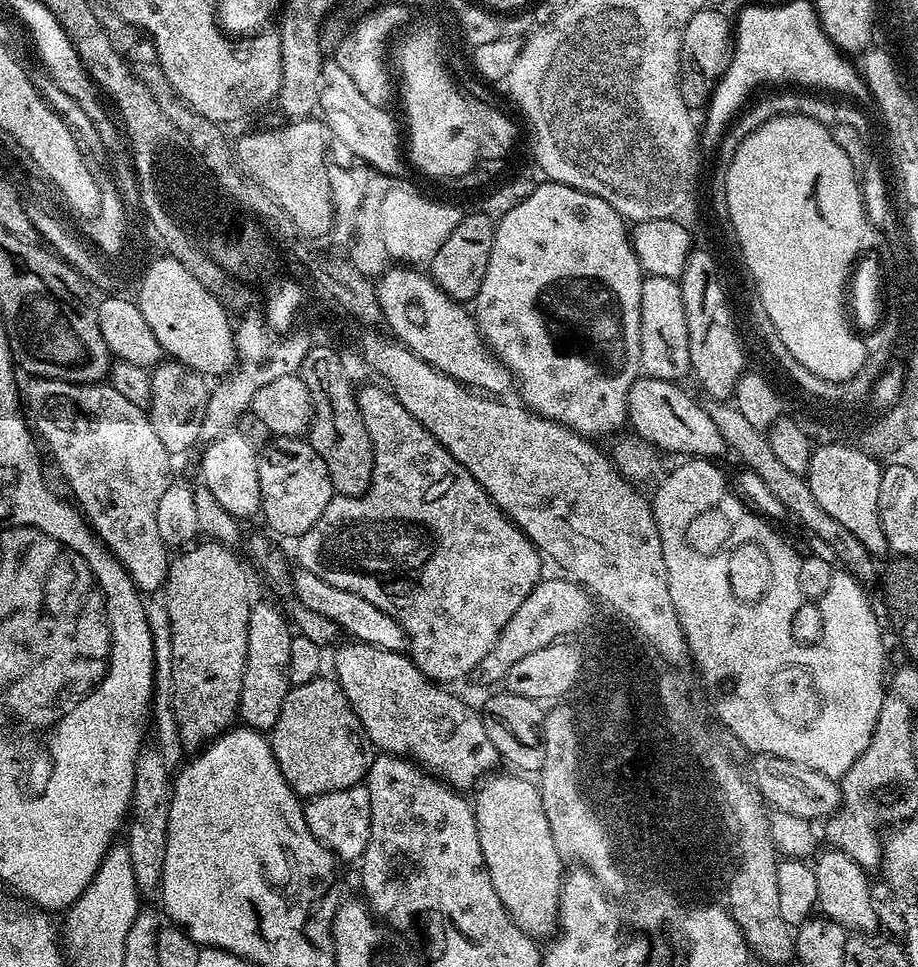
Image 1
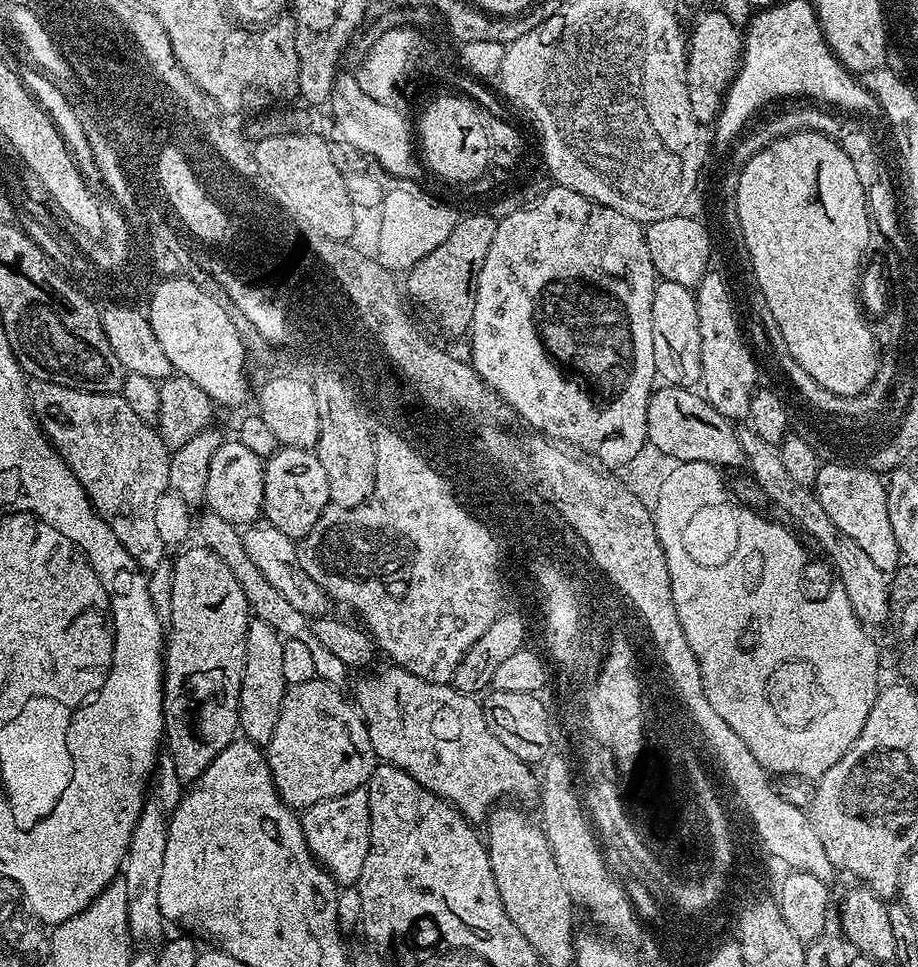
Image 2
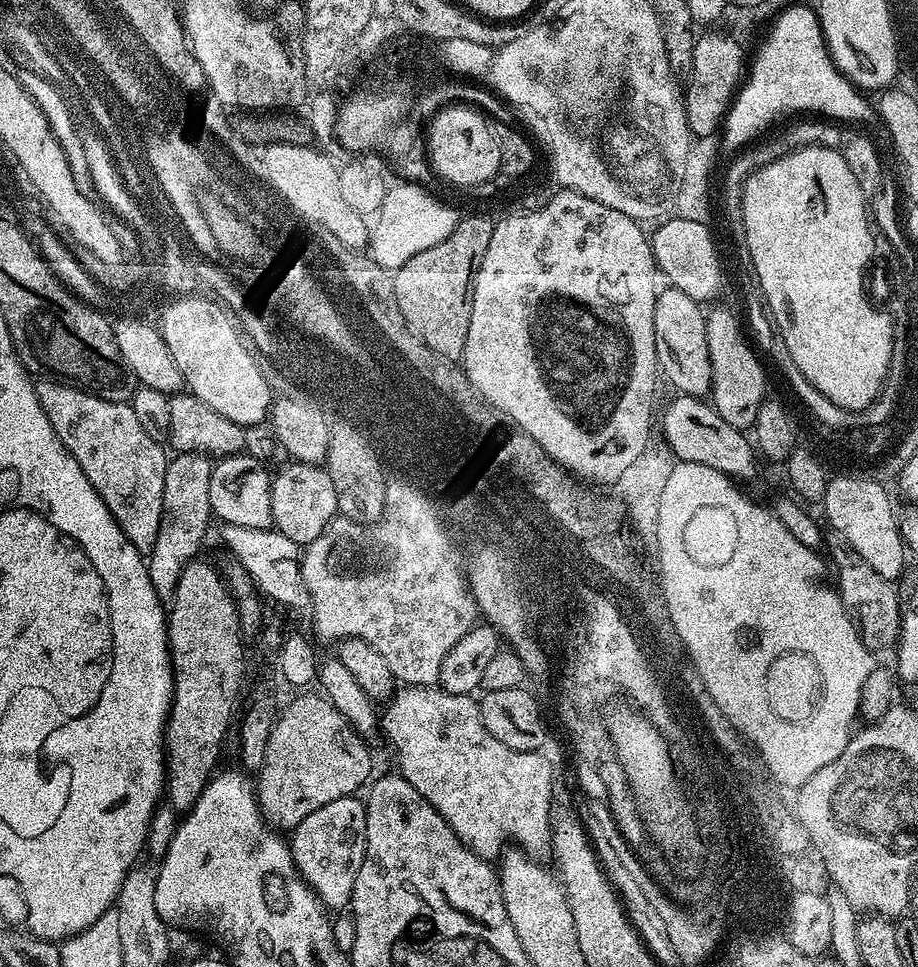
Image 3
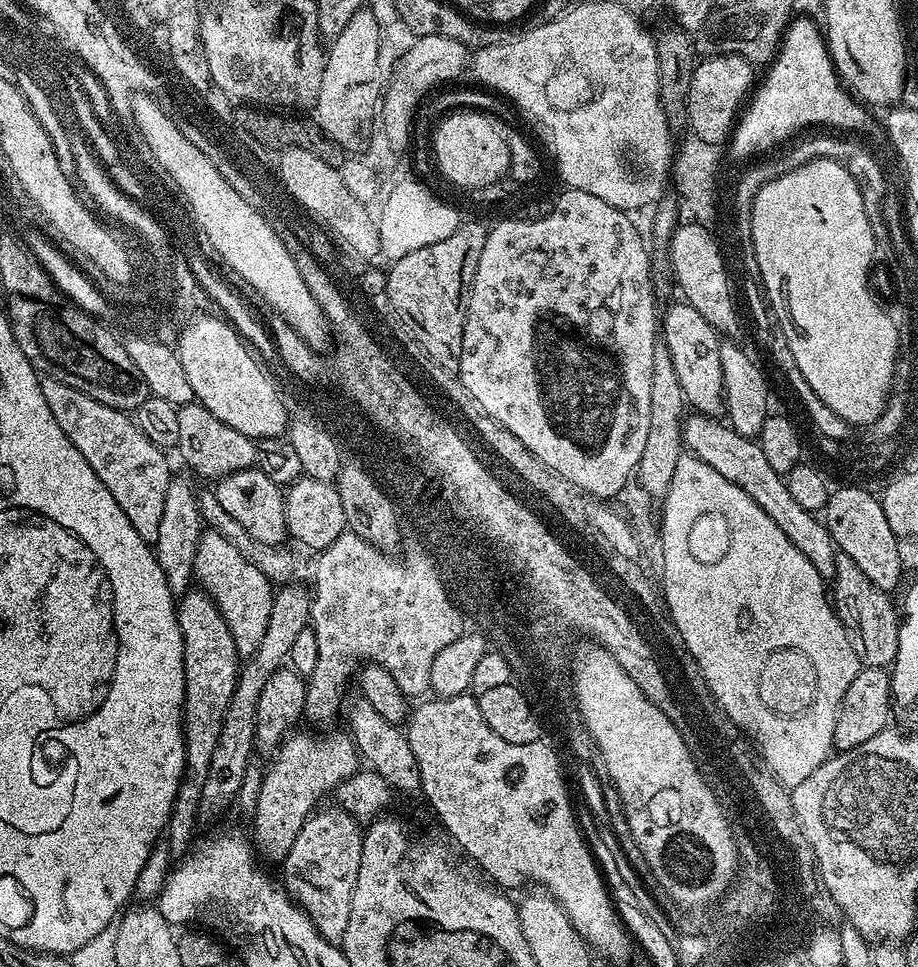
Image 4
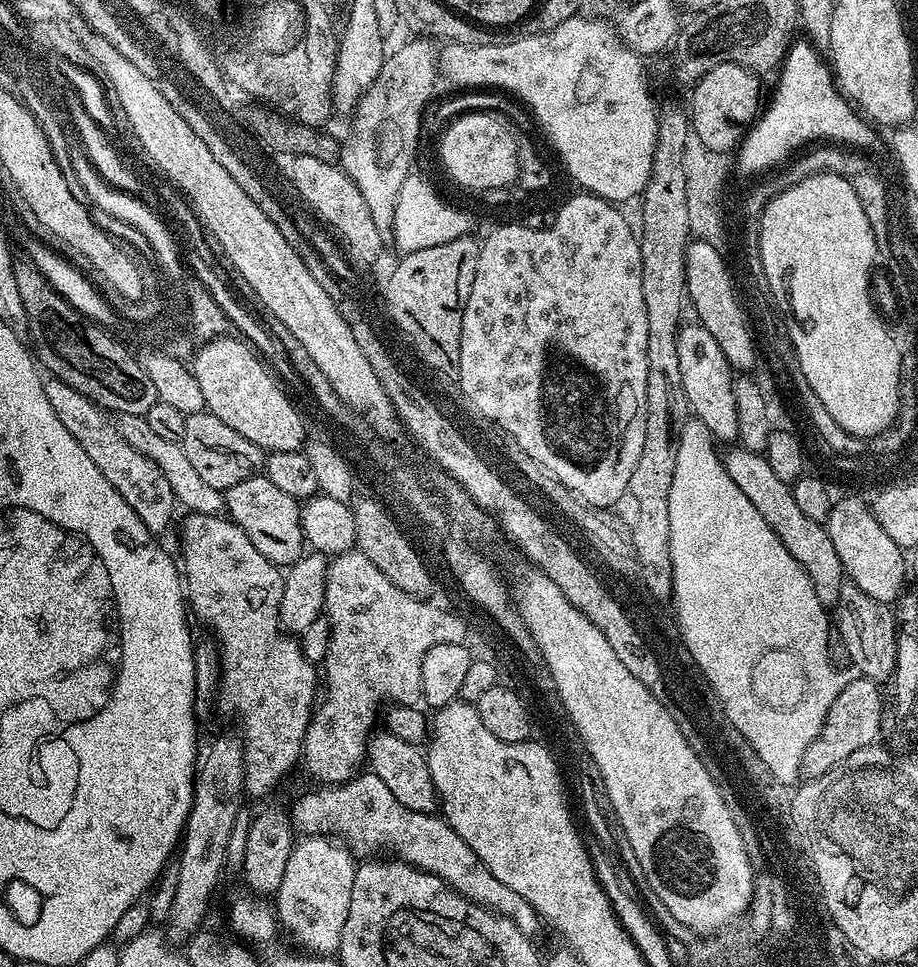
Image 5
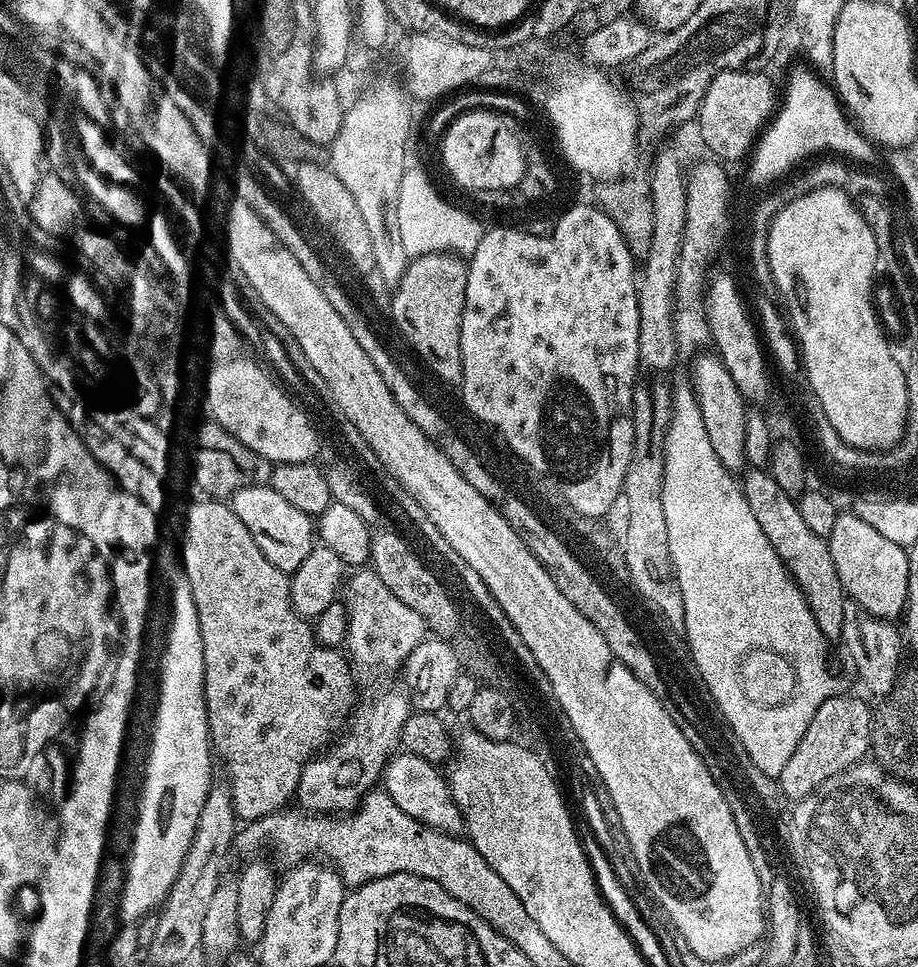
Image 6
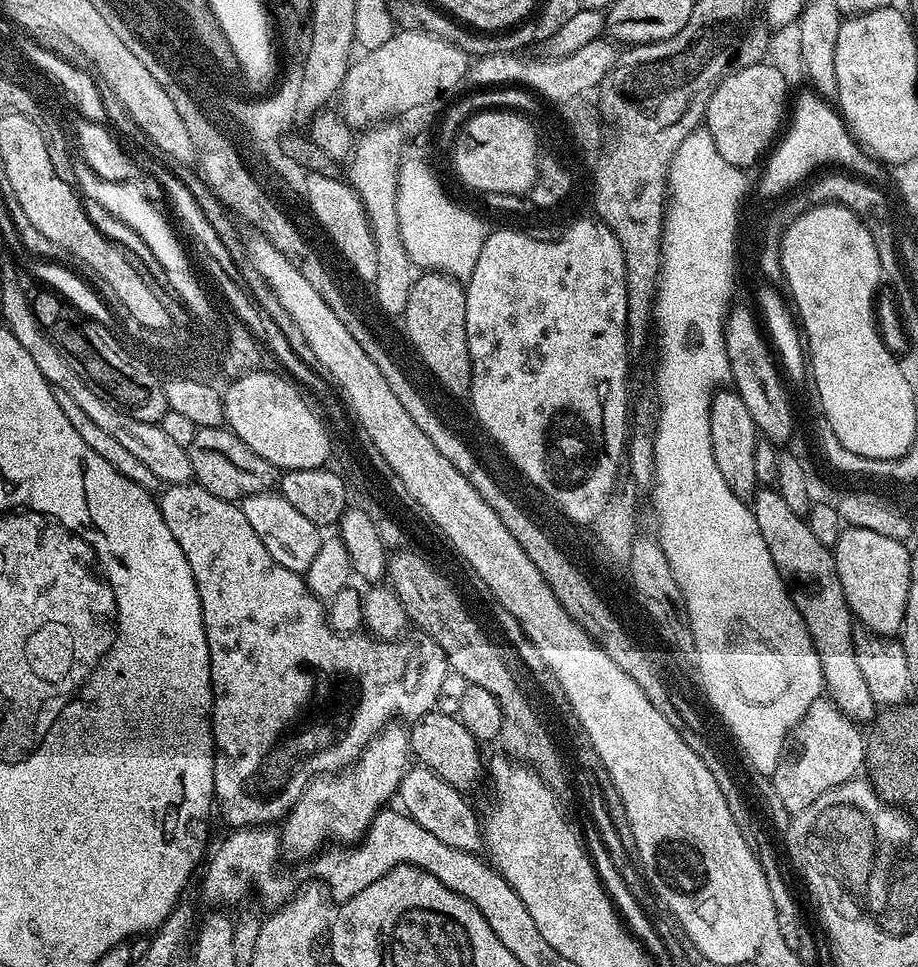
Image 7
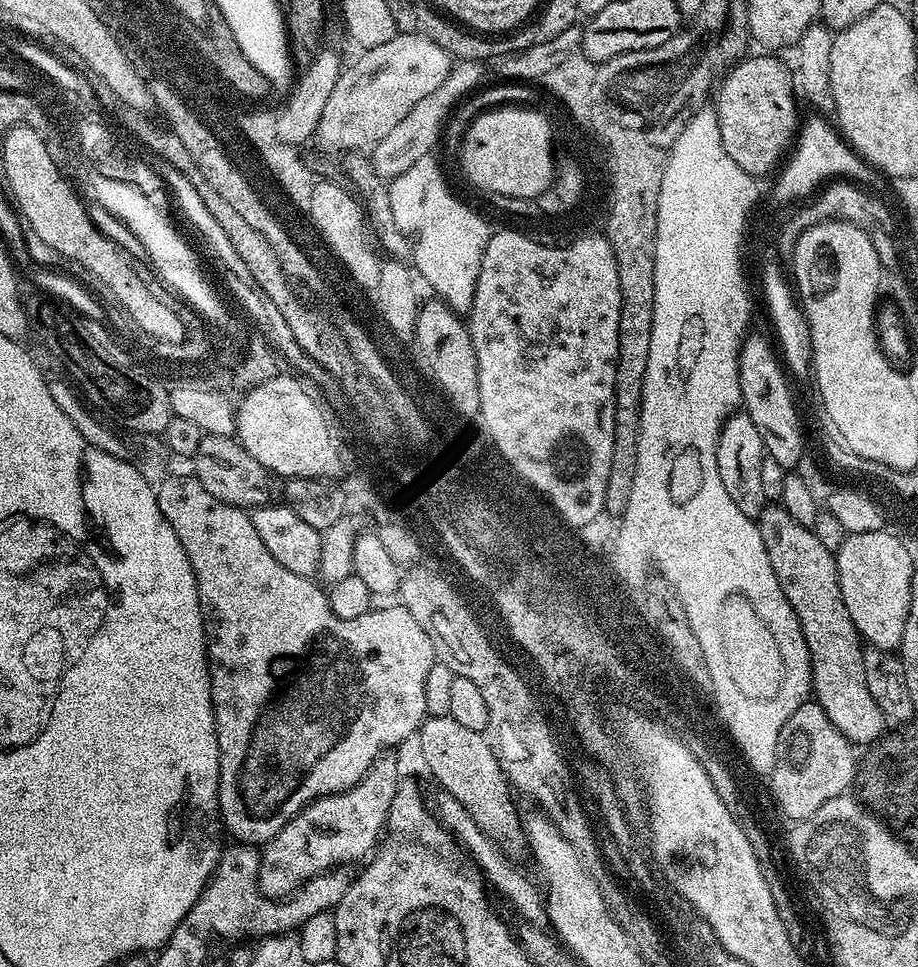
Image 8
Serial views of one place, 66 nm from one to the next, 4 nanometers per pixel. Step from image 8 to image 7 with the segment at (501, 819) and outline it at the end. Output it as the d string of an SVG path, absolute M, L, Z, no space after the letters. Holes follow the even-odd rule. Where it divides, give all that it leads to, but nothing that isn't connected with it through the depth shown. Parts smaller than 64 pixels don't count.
M438 711L427 712L411 721L408 743L413 757L416 756L425 768L432 768L438 778L450 782L457 790L465 794L471 793L471 788L486 776L486 760L480 757L481 745L466 730L466 726L457 717L447 716Z

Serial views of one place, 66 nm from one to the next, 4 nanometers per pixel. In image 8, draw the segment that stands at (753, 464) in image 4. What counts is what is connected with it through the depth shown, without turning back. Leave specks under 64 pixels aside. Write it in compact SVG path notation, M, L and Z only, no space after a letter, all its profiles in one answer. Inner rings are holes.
M768 506L758 521L762 542L766 546L766 554L770 558L770 566L774 566L774 574L778 578L778 586L782 586L782 594L790 602L794 614L798 614L798 626L802 626L802 638L806 638L806 646L812 663L812 691L815 703L822 706L826 718L834 722L834 726L853 745L871 746L885 735L886 717L878 710L878 702L870 698L870 686L866 686L866 670L864 669L865 645L860 639L860 631L854 626L854 618L850 618L850 610L846 610L846 602L842 602L842 586L838 582L836 557L812 533L811 528L802 526L802 522L794 522L790 514L779 506Z

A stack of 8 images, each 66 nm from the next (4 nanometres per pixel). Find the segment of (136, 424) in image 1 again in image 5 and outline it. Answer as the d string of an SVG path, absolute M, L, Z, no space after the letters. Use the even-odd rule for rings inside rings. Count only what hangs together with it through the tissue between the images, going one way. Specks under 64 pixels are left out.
M55 378L45 379L44 389L50 407L54 414L58 414L62 426L66 426L66 430L70 430L74 438L78 438L78 446L82 446L82 450L86 450L86 455L93 460L94 466L102 470L102 478L106 478L106 482L110 482L110 486L114 486L114 490L118 490L118 494L126 498L126 506L130 506L130 510L134 510L134 514L142 518L146 530L153 534L166 531L172 524L172 515L178 512L176 495L174 490L170 490L170 482L166 482L166 474L162 474L162 470L154 466L154 462L150 462L146 454L138 454L134 446L130 446L126 438L122 438L109 413L97 408L81 392Z

